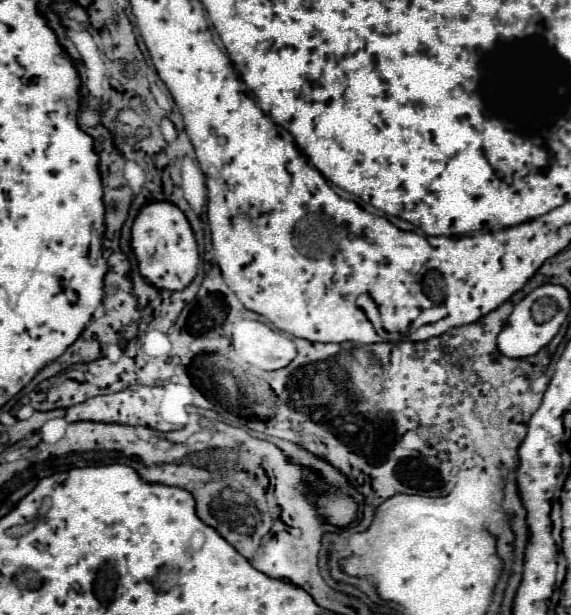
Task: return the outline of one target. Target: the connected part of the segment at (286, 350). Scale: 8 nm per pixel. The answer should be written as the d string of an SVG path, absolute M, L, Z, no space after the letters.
M243 319L233 325L231 345L243 361L265 371L283 369L297 355L295 343L287 335L251 319Z

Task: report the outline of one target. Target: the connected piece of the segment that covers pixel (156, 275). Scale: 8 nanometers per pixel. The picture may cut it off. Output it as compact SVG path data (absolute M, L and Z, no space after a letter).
M149 203L141 209L133 223L131 247L139 261L139 273L157 289L185 289L197 273L199 251L193 229L181 209L173 203Z

